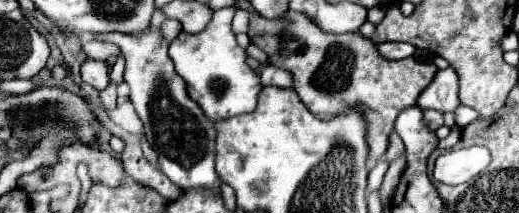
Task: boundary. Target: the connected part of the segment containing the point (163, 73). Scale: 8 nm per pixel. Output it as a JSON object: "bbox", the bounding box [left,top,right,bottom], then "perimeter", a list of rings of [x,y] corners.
{"bbox":[102,25,220,191],"perimeter":[[[150,25],[140,37],[124,33],[106,33],[102,41],[114,43],[126,61],[124,81],[130,87],[130,101],[144,123],[144,133],[150,147],[158,155],[162,173],[176,183],[182,191],[188,189],[214,189],[220,191],[220,177],[214,169],[216,135],[212,121],[202,113],[198,103],[188,97],[184,79],[174,71],[174,63],[168,57],[168,41],[160,35],[160,29]]]}

